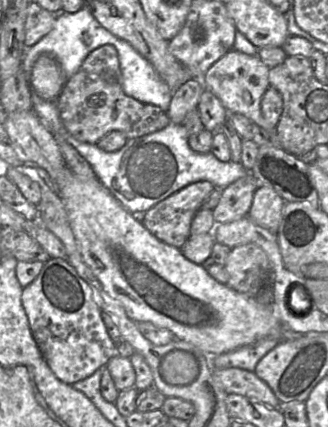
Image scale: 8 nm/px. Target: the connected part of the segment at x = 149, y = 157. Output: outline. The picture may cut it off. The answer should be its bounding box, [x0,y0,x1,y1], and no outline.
[32,91,250,217]

